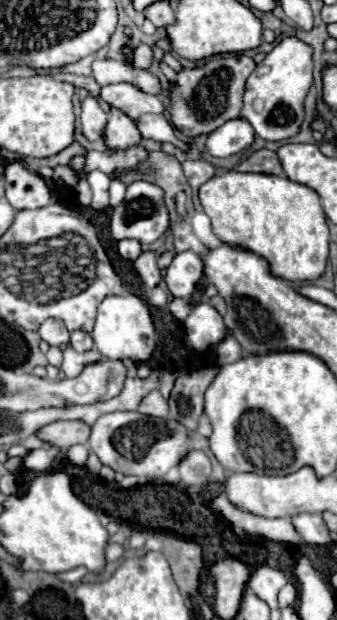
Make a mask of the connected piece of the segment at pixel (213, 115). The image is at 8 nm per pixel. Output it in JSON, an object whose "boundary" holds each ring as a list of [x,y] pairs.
{"boundary":[[[224,54],[208,60],[202,66],[182,68],[174,80],[176,86],[168,92],[168,114],[172,126],[178,128],[184,136],[196,138],[202,134],[210,134],[228,120],[242,118],[240,110],[244,84],[252,74],[254,66],[254,60],[246,54]]]}

